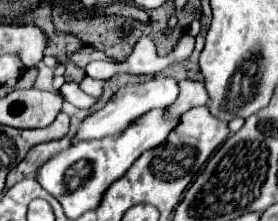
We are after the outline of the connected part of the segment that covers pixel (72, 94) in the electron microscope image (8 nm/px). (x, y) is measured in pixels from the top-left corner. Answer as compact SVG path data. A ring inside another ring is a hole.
M64 83L64 85L60 87L60 93L62 93L72 105L82 107L82 109L86 109L86 107L90 107L90 105L96 103L96 99L90 97L90 95L86 95L86 93L78 87L78 83Z

